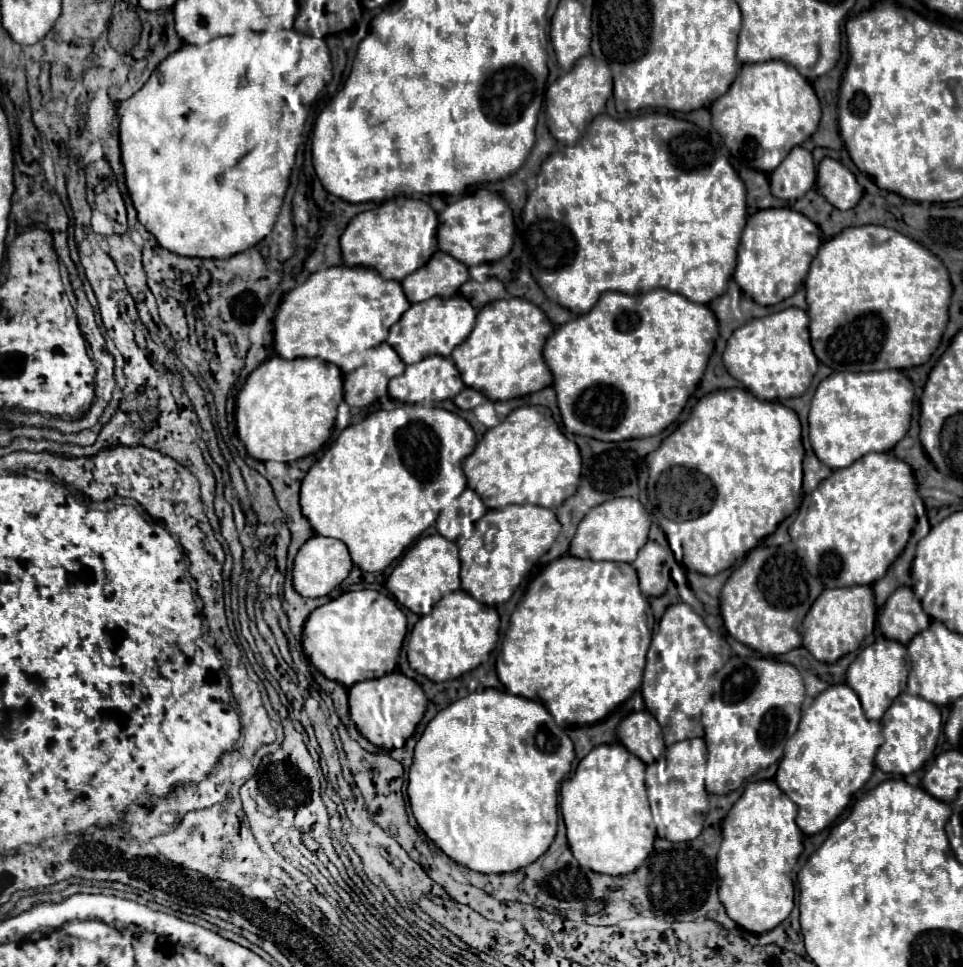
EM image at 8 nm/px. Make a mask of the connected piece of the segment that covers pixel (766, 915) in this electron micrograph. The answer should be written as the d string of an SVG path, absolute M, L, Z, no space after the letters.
M774 781L748 783L742 797L732 805L722 823L722 845L718 851L718 897L726 907L728 917L750 933L766 933L778 927L794 907L794 881L792 869L802 853L802 831L796 825L796 805L778 789Z

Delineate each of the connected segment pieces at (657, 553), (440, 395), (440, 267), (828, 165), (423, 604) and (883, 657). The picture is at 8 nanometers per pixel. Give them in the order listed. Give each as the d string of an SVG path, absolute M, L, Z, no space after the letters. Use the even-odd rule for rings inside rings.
M648 541L632 567L638 571L640 589L646 597L658 597L666 591L671 580L670 567L666 561L672 561L672 551L668 546Z
M426 357L424 361L406 365L406 371L400 377L394 377L388 383L390 397L398 399L400 403L430 403L430 401L444 401L456 397L464 389L462 377L448 357Z
M436 251L436 253L432 255L432 259L428 261L428 265L420 267L416 273L410 273L410 275L402 281L402 289L404 289L404 293L406 293L406 297L408 297L410 303L420 303L420 301L432 299L434 295L438 295L438 297L452 297L452 295L458 293L460 285L462 285L464 281L468 281L468 279L470 279L470 277L468 277L468 267L466 267L464 263L456 261L454 257L450 257L450 255L444 253L444 251Z
M822 159L818 165L818 191L836 207L836 209L852 209L858 205L864 189L858 185L852 171L848 171L836 159Z
M428 535L418 539L402 557L398 567L386 581L386 589L396 597L400 605L416 615L428 615L432 607L448 593L460 589L460 559L456 543L440 537Z
M880 637L870 647L866 647L848 667L846 683L856 691L868 719L880 721L888 705L892 705L892 701L906 689L906 679L908 679L908 665L904 661L906 655L908 653L904 645L900 645L898 641Z

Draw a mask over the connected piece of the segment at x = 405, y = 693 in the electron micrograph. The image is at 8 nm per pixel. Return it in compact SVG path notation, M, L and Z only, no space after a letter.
M390 673L380 679L362 681L350 687L350 715L358 731L380 749L397 749L405 745L416 725L426 713L426 695L422 687L402 673Z

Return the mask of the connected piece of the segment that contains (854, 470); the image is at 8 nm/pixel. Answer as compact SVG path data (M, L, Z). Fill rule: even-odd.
M868 453L854 461L850 467L834 471L820 487L806 494L797 517L789 527L796 553L802 559L808 573L824 583L828 589L872 585L886 575L890 563L904 551L917 516L914 501L918 498L917 484L910 465L894 457L894 453Z

